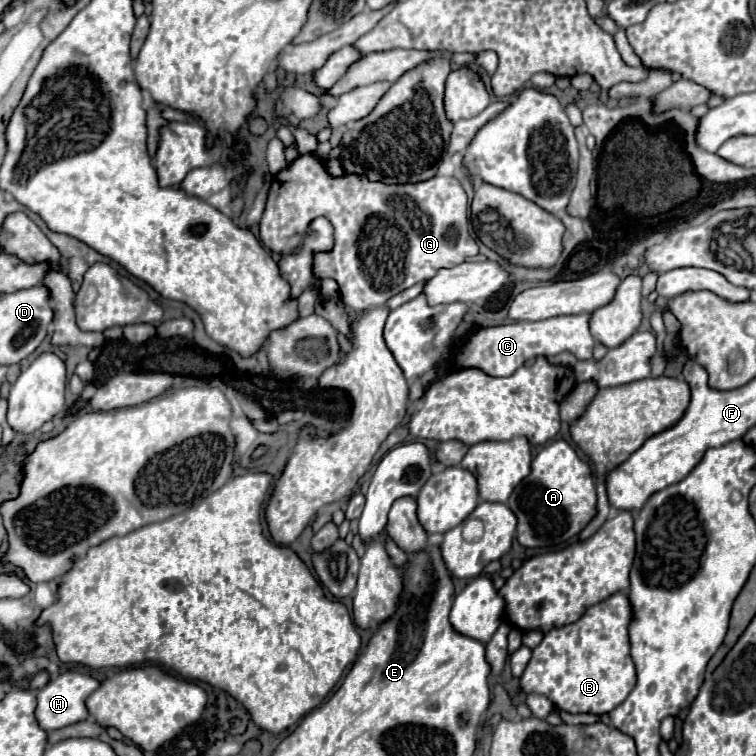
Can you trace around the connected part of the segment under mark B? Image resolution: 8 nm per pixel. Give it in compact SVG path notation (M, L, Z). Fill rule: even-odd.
M616 593L592 605L580 621L548 631L542 643L532 649L532 659L524 671L526 677L524 673L520 677L520 693L544 695L566 713L610 713L636 685L628 623L628 599L624 593Z

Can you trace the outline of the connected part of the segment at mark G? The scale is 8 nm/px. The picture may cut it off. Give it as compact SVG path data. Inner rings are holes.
M306 153L286 165L278 175L274 175L268 189L266 209L260 219L260 241L266 249L274 253L292 255L302 247L304 239L308 237L310 223L318 217L326 217L332 223L334 247L332 251L320 253L316 257L316 267L312 263L312 273L318 279L334 279L340 287L344 305L352 311L364 311L384 305L392 295L434 277L440 267L454 267L466 257L478 253L478 245L470 235L468 197L454 177L434 175L428 181L396 185L370 181L366 175L358 173L332 177L320 157L316 157L314 153Z

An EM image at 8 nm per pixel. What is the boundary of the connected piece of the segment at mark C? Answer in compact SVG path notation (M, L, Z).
M558 315L544 321L518 321L496 327L476 329L456 351L456 369L480 369L490 377L510 377L518 367L536 357L552 357L562 351L574 353L578 359L592 359L594 337L588 329L590 315Z

